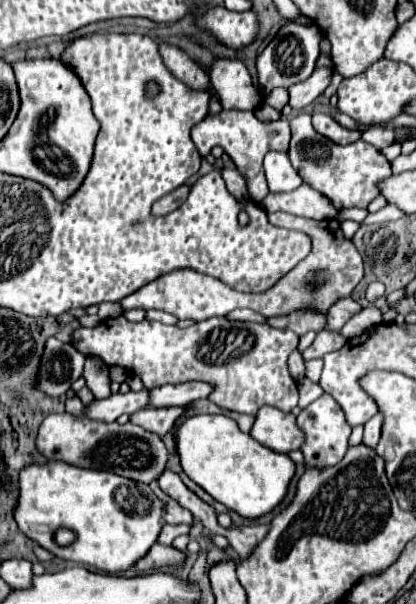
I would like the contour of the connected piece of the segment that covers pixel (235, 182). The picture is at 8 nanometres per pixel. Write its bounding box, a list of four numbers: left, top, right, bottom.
[222,170,250,200]

